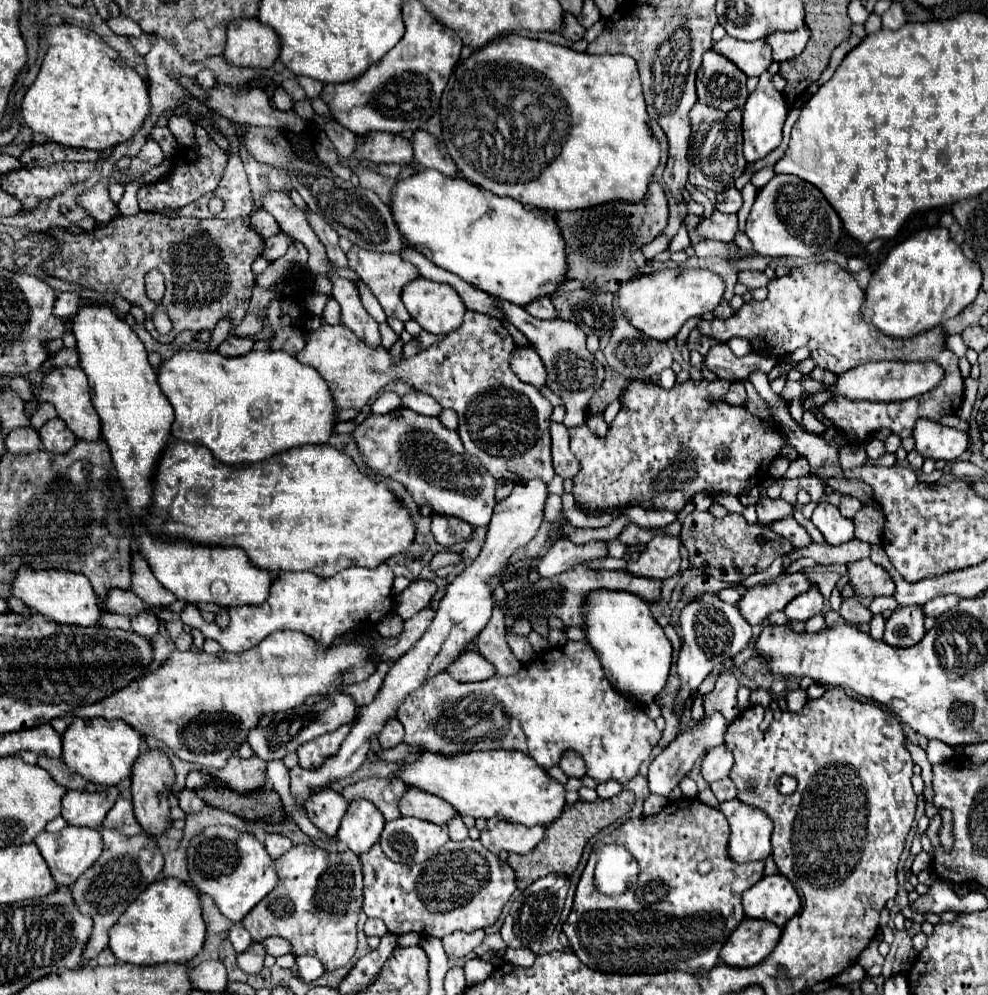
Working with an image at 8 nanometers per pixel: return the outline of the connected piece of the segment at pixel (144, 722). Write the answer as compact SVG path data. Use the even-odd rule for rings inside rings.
M273 632L265 640L261 640L257 646L233 654L233 652L219 652L219 654L207 654L203 650L199 652L181 652L175 650L169 654L169 658L153 672L143 672L137 680L129 682L125 688L115 690L111 696L103 698L97 704L83 706L81 710L71 712L79 718L107 718L107 720L125 720L129 722L137 732L143 736L153 736L161 740L177 758L221 768L225 766L227 758L239 748L241 742L245 742L247 732L257 726L257 720L267 712L281 712L289 710L293 706L303 704L309 696L325 696L331 692L331 688L337 690L341 682L353 684L369 678L375 670L375 662L369 660L369 648L361 644L341 644L331 648L317 648L315 642L301 634L301 632Z

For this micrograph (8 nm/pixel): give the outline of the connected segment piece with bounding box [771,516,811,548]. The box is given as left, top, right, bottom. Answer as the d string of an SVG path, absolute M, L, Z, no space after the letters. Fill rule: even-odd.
M793 516L775 520L775 522L771 524L771 530L773 530L775 534L783 536L785 540L789 540L795 548L803 548L803 546L809 546L809 544L811 544L811 536L807 534L807 530L805 530Z

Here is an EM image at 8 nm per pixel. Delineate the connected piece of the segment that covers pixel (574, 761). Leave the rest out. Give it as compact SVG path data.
M571 750L565 752L561 762L559 762L559 766L567 776L575 776L575 778L583 778L585 776L585 760L577 752L571 752Z

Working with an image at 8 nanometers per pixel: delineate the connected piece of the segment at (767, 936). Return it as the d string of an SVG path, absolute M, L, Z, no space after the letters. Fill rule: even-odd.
M745 918L721 948L721 960L735 968L749 968L759 964L773 952L781 936L781 928L767 920Z

